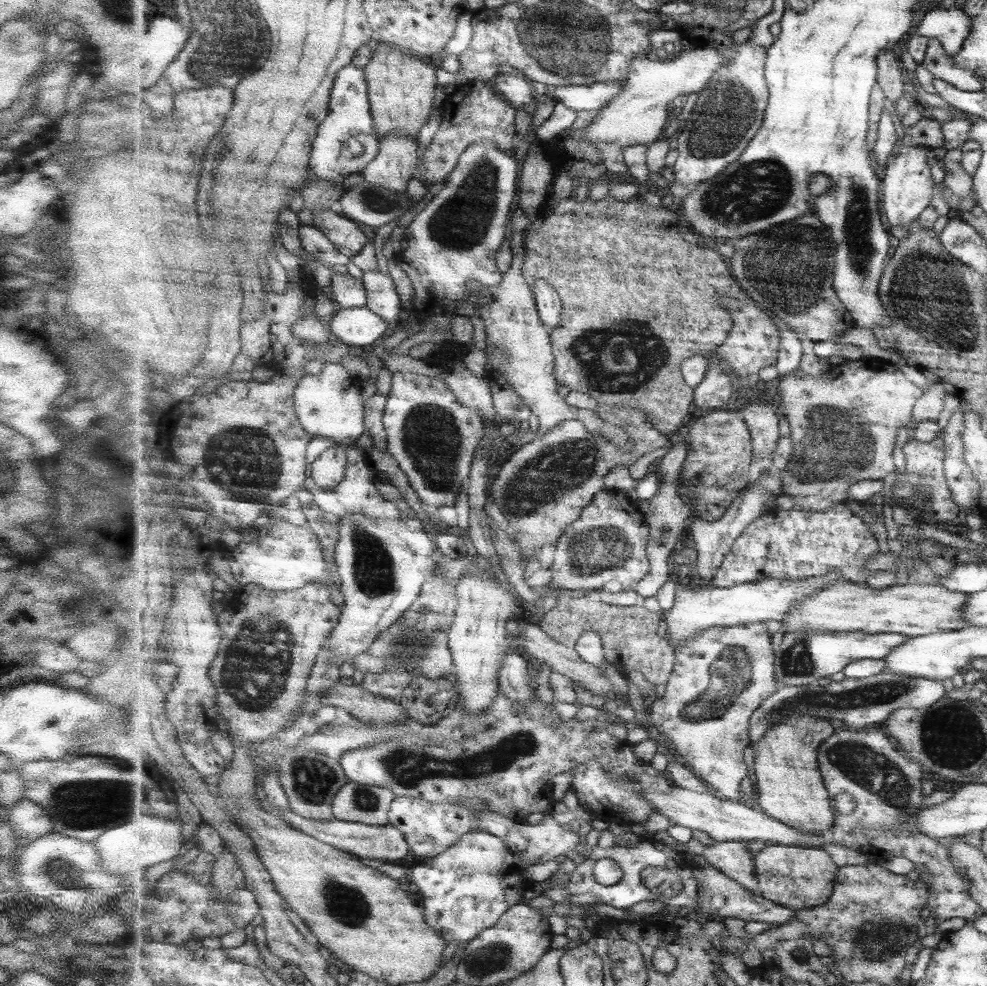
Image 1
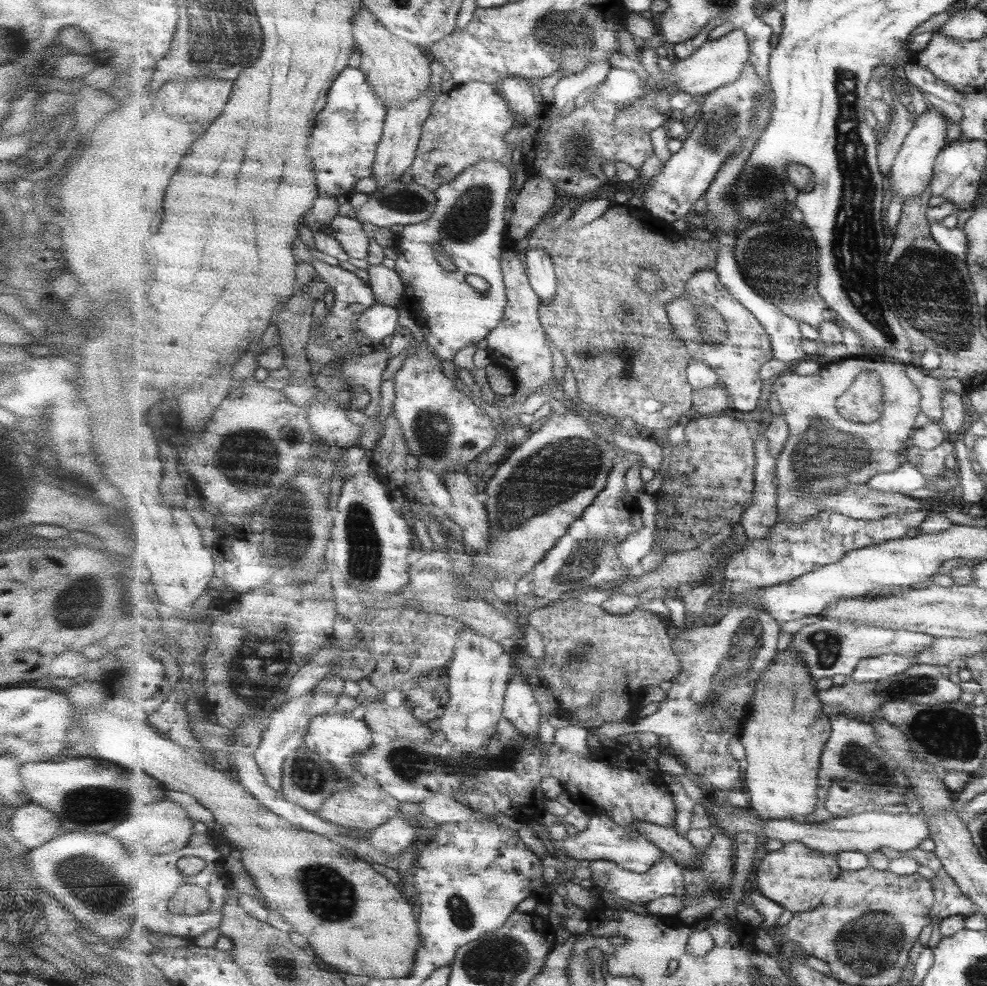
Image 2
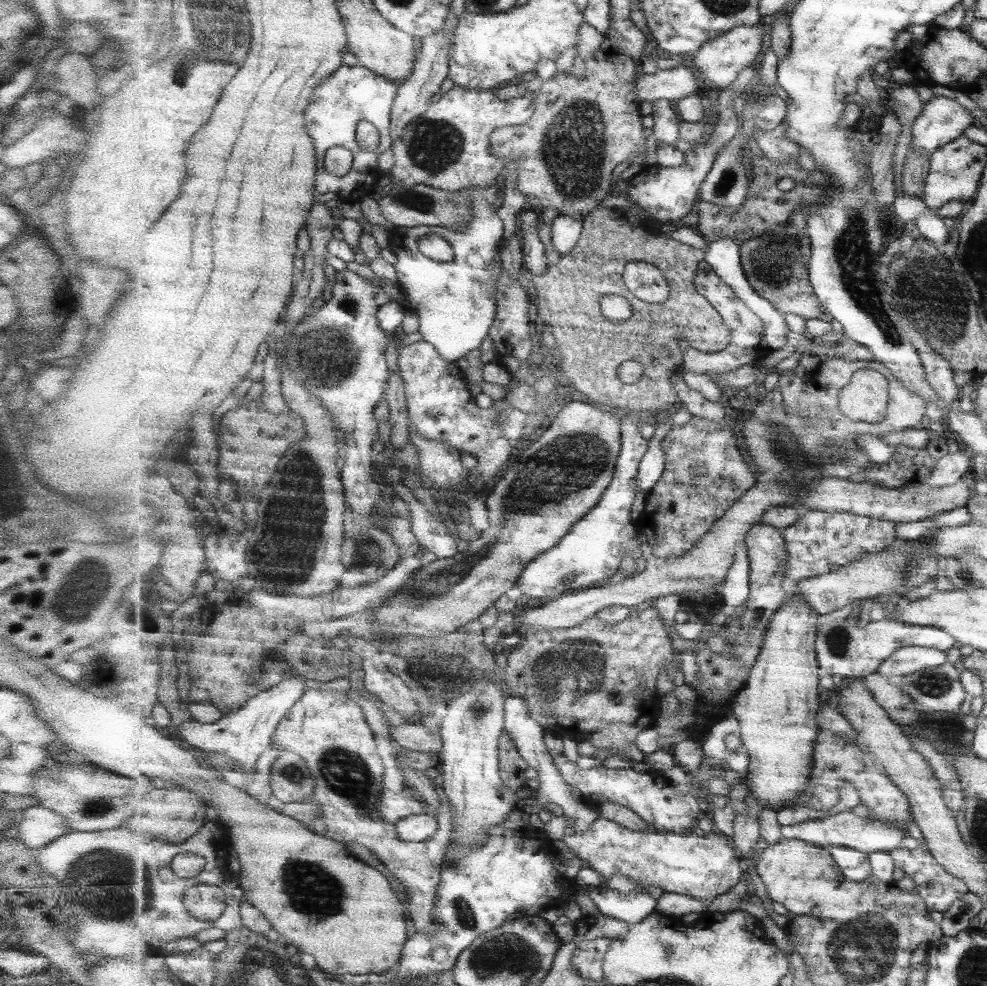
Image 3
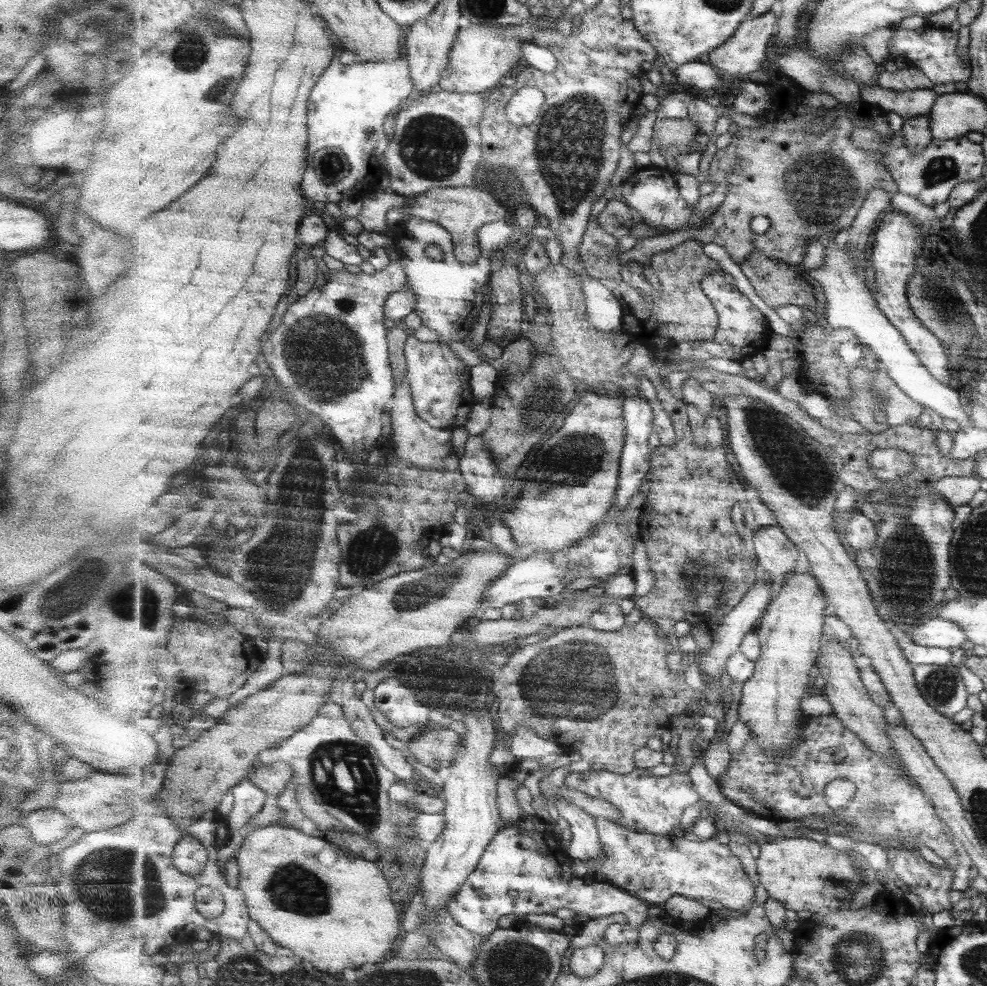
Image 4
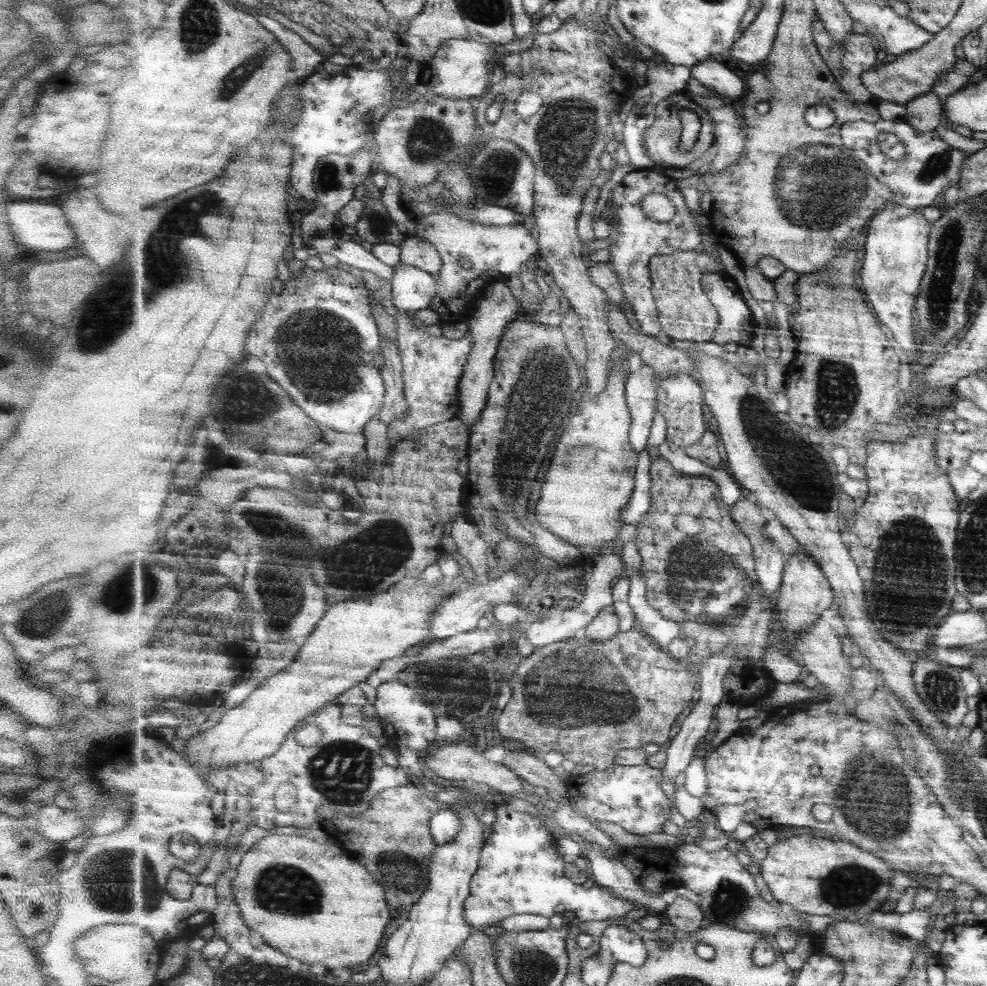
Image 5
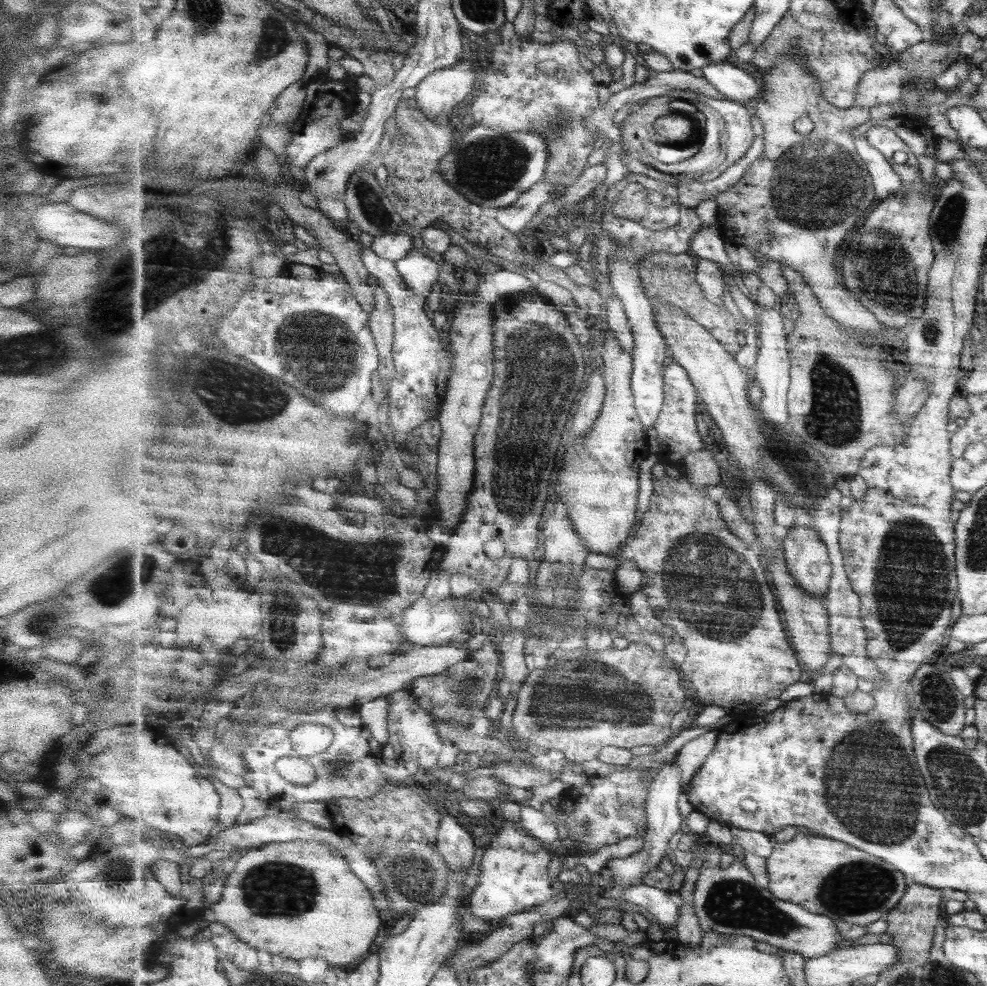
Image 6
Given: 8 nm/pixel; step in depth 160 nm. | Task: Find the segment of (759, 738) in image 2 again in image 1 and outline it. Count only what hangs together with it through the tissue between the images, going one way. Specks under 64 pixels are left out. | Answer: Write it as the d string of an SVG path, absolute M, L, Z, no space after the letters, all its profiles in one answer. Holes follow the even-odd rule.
M794 714L775 723L759 740L753 742L755 749L754 775L757 794L756 806L771 818L794 826L805 834L829 835L838 813L834 810L833 798L822 777L819 764L819 748L835 734L835 722L811 715Z

